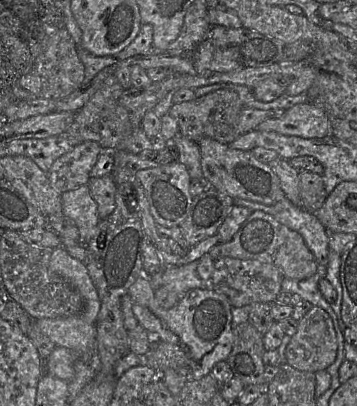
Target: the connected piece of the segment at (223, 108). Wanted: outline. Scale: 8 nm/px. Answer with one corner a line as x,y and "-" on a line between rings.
227,89
213,91
187,102
174,104
168,114
175,119
179,133
198,142
202,138
211,138
224,144
234,141
239,135
238,117
242,103
238,95

